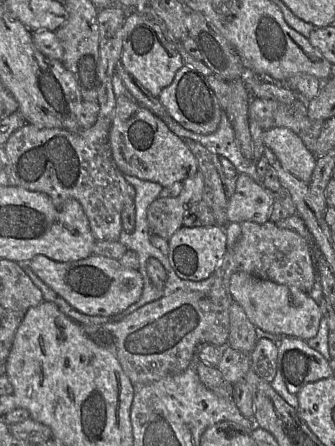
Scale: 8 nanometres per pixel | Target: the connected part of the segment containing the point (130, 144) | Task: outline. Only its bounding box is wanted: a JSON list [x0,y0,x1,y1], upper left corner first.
[109,95,199,188]

